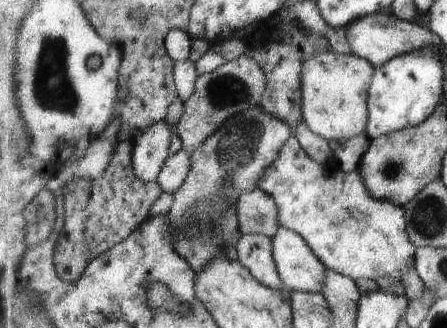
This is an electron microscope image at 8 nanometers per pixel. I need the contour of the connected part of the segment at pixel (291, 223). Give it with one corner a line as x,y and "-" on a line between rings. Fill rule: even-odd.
295,135
281,150
277,162
273,162
271,168
265,170
259,182
259,189
277,200
281,208
281,227
301,234
329,269
351,276
355,280
377,282
385,276
395,276
403,280
411,268
417,268
417,246
409,236
406,208
375,198
367,188
361,171
345,172
336,160
321,166
311,158

